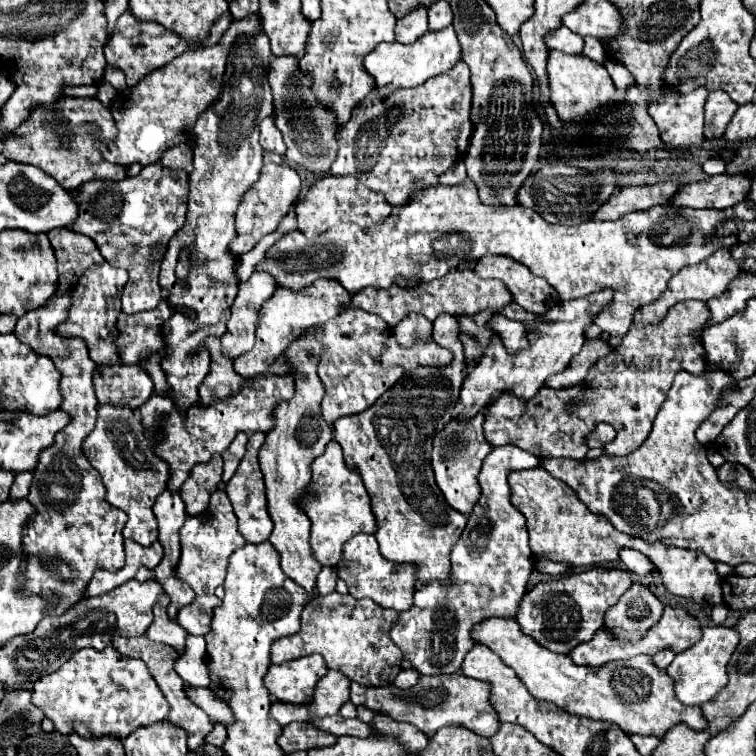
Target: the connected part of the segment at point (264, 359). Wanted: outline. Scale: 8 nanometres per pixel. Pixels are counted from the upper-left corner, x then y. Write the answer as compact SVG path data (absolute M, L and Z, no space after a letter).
M324 278L312 282L310 286L296 290L296 292L288 292L286 288L276 288L276 292L260 308L254 348L248 354L238 356L234 360L234 370L244 378L254 378L254 376L262 374L268 366L272 366L276 362L278 356L282 356L284 348L288 348L288 344L292 340L296 340L296 336L300 336L300 332L304 332L304 328L324 324L326 320L338 316L340 310L346 304L350 304L350 300L352 300L352 294L348 294L346 288L336 284L336 280L324 280Z

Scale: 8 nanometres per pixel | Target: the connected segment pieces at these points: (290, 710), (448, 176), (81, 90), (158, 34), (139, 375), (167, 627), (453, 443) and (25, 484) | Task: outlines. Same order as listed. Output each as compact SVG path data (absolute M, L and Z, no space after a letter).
M328 672L324 678L320 678L320 684L316 684L316 692L312 702L308 704L272 704L272 718L276 718L282 726L288 726L290 722L312 722L316 718L332 716L340 712L340 706L348 702L350 696L350 680L342 672Z
M456 162L448 172L444 172L440 176L440 184L448 184L448 186L458 186L462 180L466 178L466 168L464 168L464 162Z
M72 86L62 92L64 92L64 96L70 96L70 92L72 92L72 96L96 96L98 88L96 86Z
M126 12L124 16L120 16L120 20L116 24L116 32L112 34L110 42L106 44L104 56L110 64L116 64L126 74L128 86L136 86L146 74L162 68L176 56L188 52L190 48L192 46L188 44L188 40L184 40L176 32L170 32L168 28L164 28L160 24L148 24L148 22L136 20L130 12Z
M116 364L112 368L96 368L94 390L100 404L128 404L134 410L134 416L141 421L138 408L144 404L144 400L148 400L154 388L152 380L148 380L148 374L138 364Z
M162 594L160 600L154 604L154 622L148 628L148 638L168 644L172 648L176 648L176 652L184 652L184 640L186 640L186 632L168 618L166 614L166 604L168 604L168 594Z
M480 412L480 416L474 416L472 420L468 420L468 424L460 424L458 420L452 420L434 438L432 468L436 474L436 484L442 490L446 502L454 510L458 510L460 514L466 514L466 516L472 512L476 500L480 498L480 486L476 482L476 476L482 468L482 460L492 450L492 448L488 448L488 444L484 444L482 424L484 424L484 412Z
M22 472L20 476L16 476L12 486L10 486L10 498L8 500L22 500L28 494L30 480L32 480L32 472Z

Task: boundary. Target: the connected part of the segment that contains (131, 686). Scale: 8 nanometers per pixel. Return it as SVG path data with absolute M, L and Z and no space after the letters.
M112 646L100 652L92 648L76 652L60 670L34 684L32 702L54 722L56 732L74 732L82 738L126 738L142 726L166 720L170 710L146 664L138 658L120 656Z

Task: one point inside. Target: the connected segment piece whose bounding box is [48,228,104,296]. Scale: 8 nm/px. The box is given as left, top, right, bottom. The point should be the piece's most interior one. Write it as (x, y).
(75, 253)

